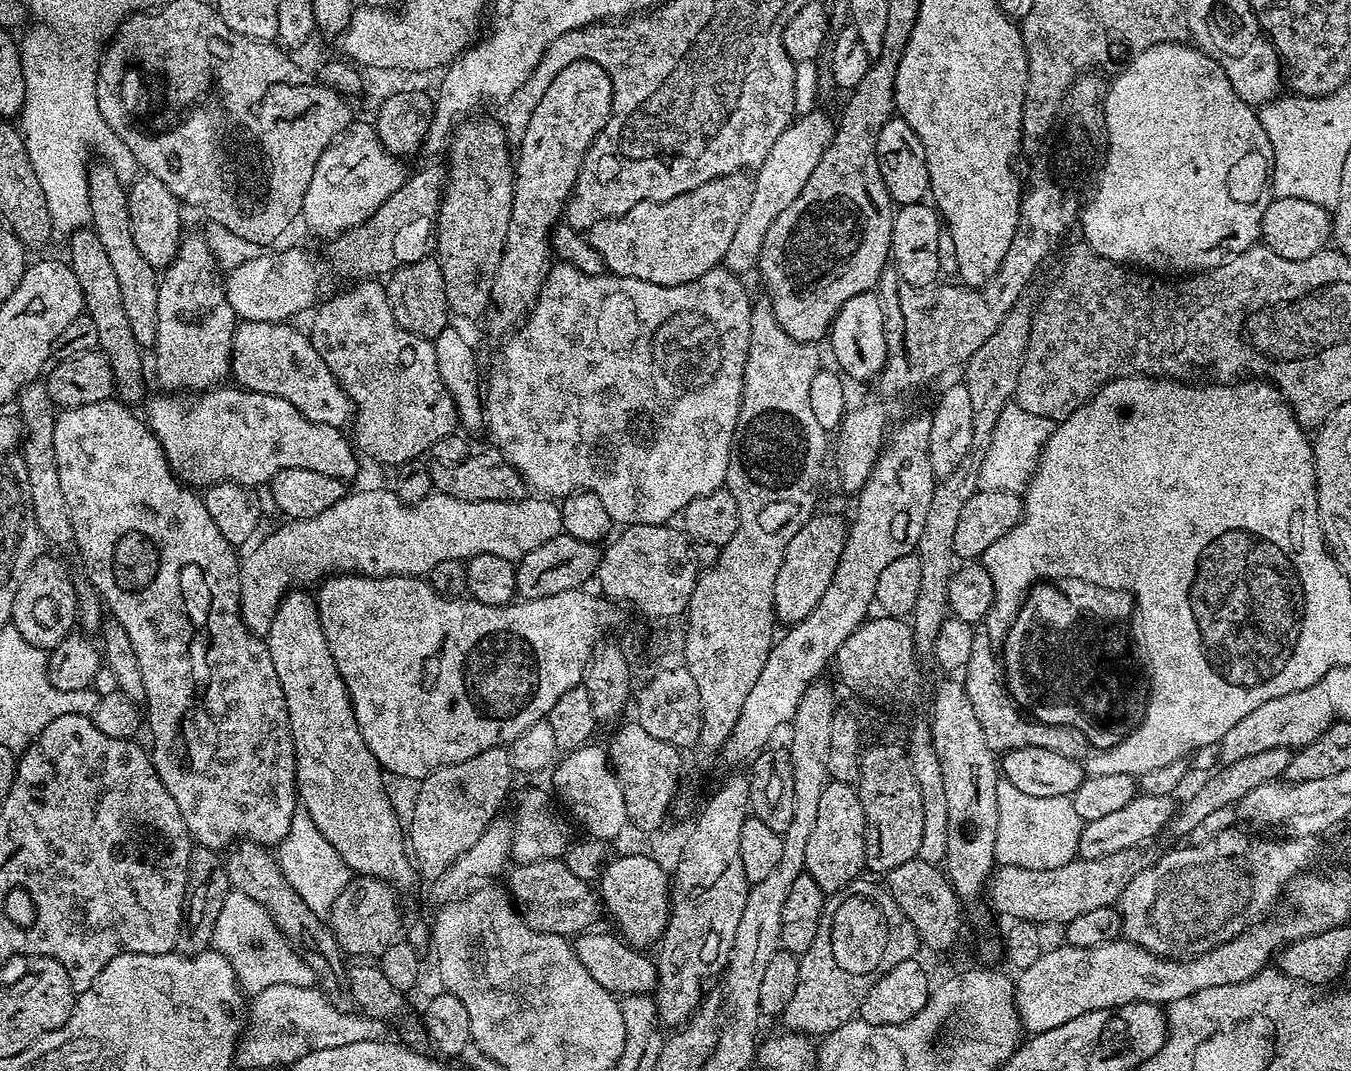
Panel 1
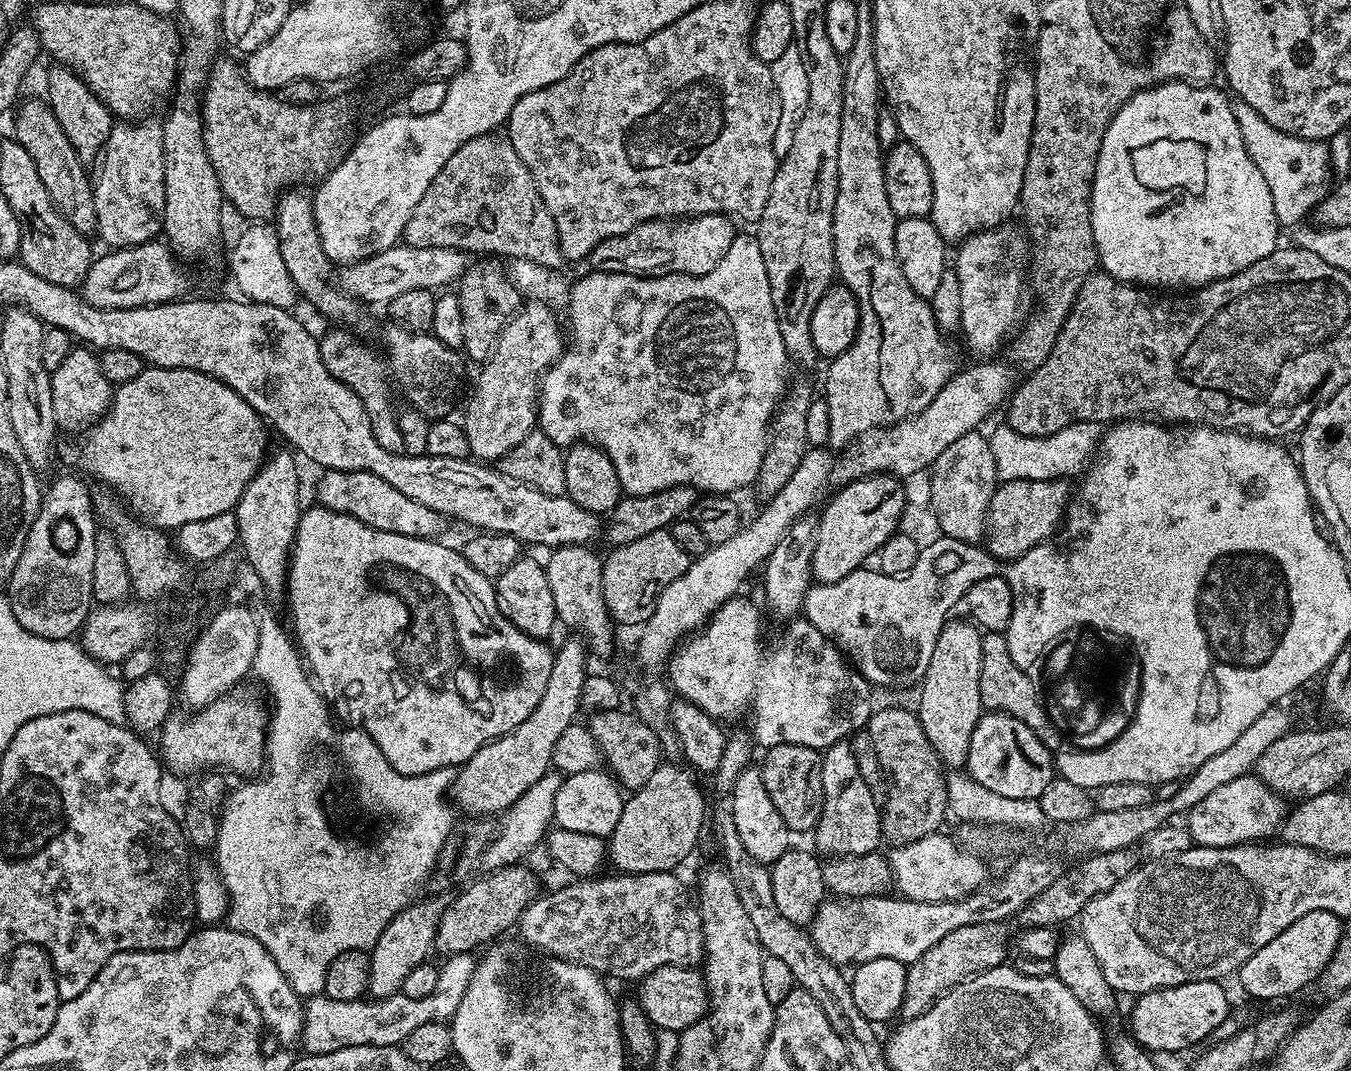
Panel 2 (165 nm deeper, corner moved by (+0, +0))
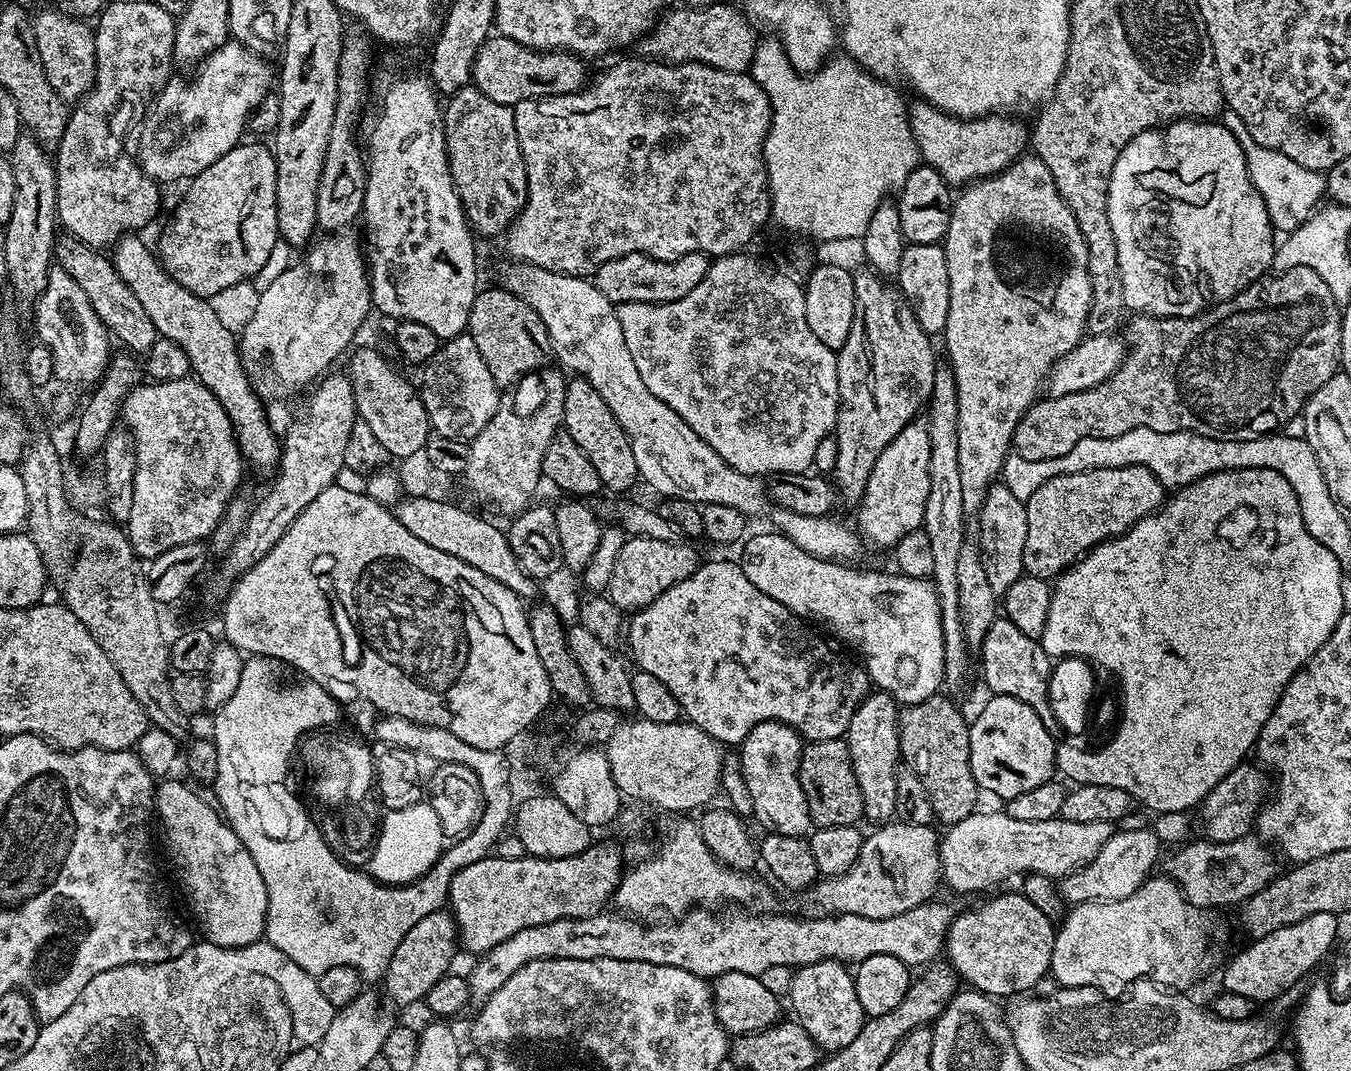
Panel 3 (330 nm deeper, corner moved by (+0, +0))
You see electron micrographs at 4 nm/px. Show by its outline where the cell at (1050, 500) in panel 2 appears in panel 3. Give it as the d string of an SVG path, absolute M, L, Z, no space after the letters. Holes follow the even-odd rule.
M1144 464L1082 470L1042 482L1024 505L1026 550L1024 571L1046 581L1071 568L1081 556L1104 540L1128 532L1142 518L1159 512L1166 499L1164 483Z

